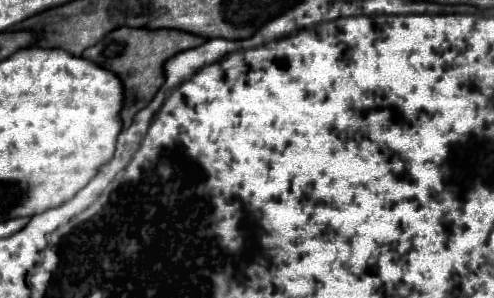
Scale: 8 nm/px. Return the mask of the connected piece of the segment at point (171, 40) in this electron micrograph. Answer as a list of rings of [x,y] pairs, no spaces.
[[[116,29],[114,33],[108,33],[98,45],[86,49],[86,53],[82,53],[84,59],[96,63],[98,67],[106,69],[106,71],[112,71],[118,75],[118,79],[122,81],[124,85],[124,107],[122,107],[122,113],[120,113],[120,119],[122,119],[122,129],[126,129],[134,115],[144,109],[152,97],[158,93],[158,89],[162,87],[164,83],[164,73],[162,73],[162,67],[164,63],[180,53],[180,51],[186,51],[186,49],[192,49],[192,47],[198,47],[202,45],[206,39],[198,37],[198,35],[192,35],[192,33],[184,33],[184,31],[174,31],[174,29],[158,29],[158,31],[148,31],[148,29]]]

